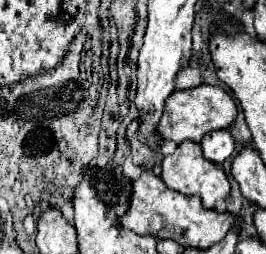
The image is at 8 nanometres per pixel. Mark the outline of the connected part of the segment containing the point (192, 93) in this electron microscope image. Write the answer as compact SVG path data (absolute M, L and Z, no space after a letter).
M198 85L194 89L186 91L176 91L172 97L164 103L164 113L158 121L158 133L164 139L182 143L186 139L198 143L206 133L226 129L234 119L236 119L236 103L234 99L220 87L210 87L210 85Z

